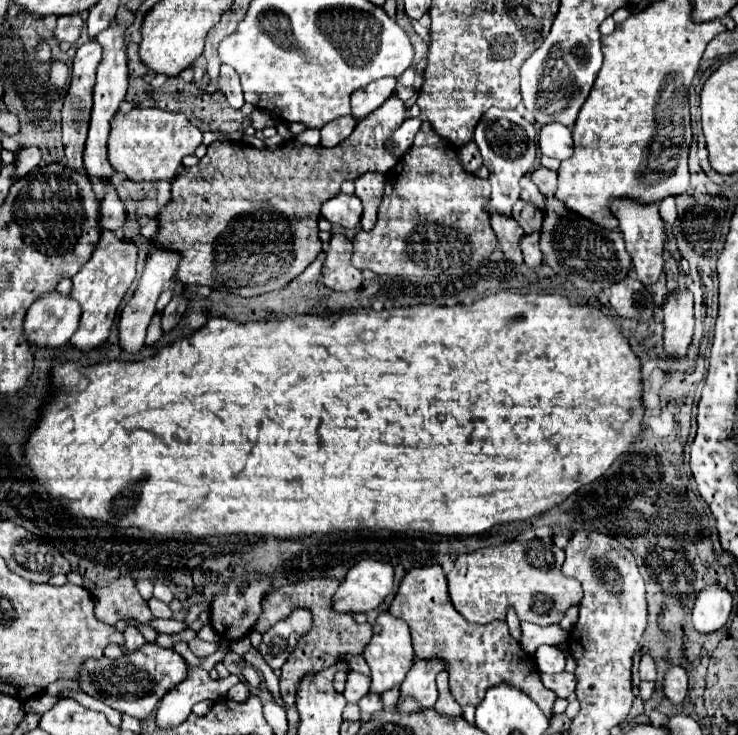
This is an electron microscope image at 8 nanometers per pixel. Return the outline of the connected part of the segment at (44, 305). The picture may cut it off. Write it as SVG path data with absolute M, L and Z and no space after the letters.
M49 292L35 302L25 318L25 340L39 348L59 348L67 344L79 326L79 304L57 292Z

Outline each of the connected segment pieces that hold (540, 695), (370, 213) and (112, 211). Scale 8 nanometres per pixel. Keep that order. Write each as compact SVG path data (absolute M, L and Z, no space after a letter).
M439 564L409 570L399 584L389 612L409 624L417 658L435 656L447 662L451 694L461 706L477 706L483 700L487 688L507 682L531 696L531 700L537 702L539 708L551 718L551 708L557 696L553 696L553 692L541 684L535 660L525 654L517 640L509 634L507 622L497 620L491 624L473 624L463 620L449 600L447 578Z
M367 172L355 180L355 196L363 202L361 228L371 230L377 222L377 208L383 198L385 176L379 172Z
M105 188L103 192L99 224L101 230L111 230L111 232L119 232L121 226L125 224L125 206L119 200L115 188Z

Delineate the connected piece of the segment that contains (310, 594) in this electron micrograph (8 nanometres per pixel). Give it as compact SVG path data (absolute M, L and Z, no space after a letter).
M317 578L317 580L307 580L307 582L301 582L301 584L293 584L293 586L273 590L263 602L263 614L255 624L257 632L265 632L271 624L285 620L297 608L307 608L313 616L311 630L305 636L301 636L295 650L289 654L287 662L281 668L281 672L283 672L281 678L279 678L281 698L287 706L295 704L297 684L307 672L315 674L323 668L333 666L337 662L337 656L341 656L341 654L361 654L371 640L371 626L369 624L357 624L351 614L339 614L331 608L331 598L333 598L333 592L337 588L339 588L337 580Z

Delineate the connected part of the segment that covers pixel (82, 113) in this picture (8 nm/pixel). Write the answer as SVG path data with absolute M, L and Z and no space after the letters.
M85 42L81 48L77 48L77 54L73 58L73 76L71 86L65 96L63 104L63 146L67 156L67 166L71 170L83 172L83 148L87 140L87 128L89 128L89 116L93 108L93 86L95 86L95 70L101 60L101 46L95 42Z

